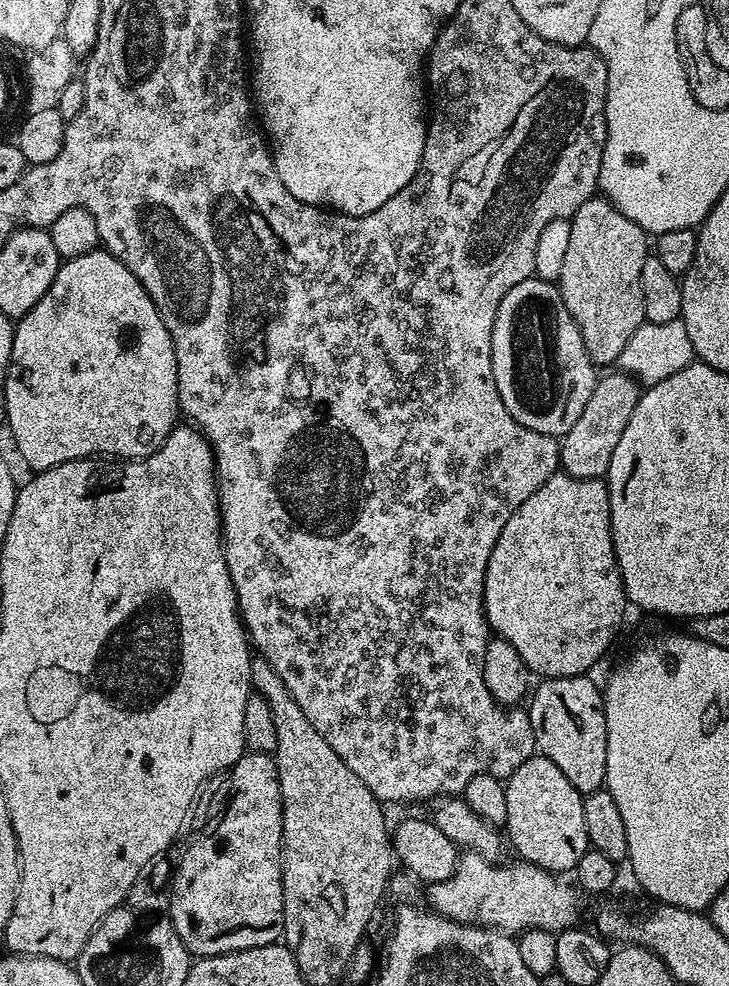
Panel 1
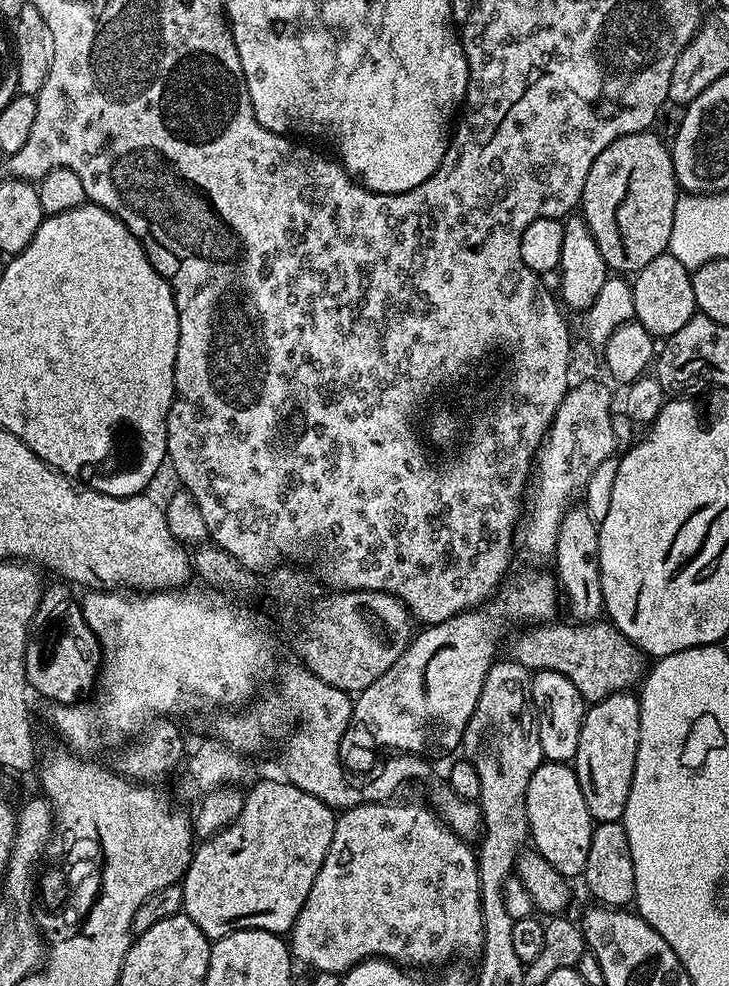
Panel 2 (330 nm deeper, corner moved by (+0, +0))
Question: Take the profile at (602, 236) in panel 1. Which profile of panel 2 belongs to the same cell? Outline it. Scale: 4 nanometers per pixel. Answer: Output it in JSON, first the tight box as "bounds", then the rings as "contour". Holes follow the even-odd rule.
{"bounds":[579,130,678,274],"contour":[[[652,130],[635,132],[610,142],[610,146],[606,146],[606,150],[602,150],[602,154],[598,154],[598,158],[594,158],[594,166],[590,166],[590,174],[586,174],[586,186],[580,195],[579,211],[590,226],[590,234],[594,238],[594,242],[598,242],[598,250],[602,250],[602,258],[606,258],[609,269],[616,274],[628,274],[626,272],[635,274],[642,270],[642,266],[647,266],[649,262],[654,262],[654,258],[658,258],[663,252],[668,251],[670,230],[674,230],[674,206],[678,199],[678,185],[674,162],[672,161],[672,149],[666,143],[666,140],[663,140],[660,136],[655,136],[654,133],[655,131]]]}

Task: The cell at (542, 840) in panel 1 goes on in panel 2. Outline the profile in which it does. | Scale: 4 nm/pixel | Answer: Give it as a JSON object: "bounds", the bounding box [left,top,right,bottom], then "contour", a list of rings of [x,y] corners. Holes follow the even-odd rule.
{"bounds":[526,762,594,878],"contour":[[[551,762],[540,764],[534,770],[534,778],[530,778],[530,786],[526,786],[526,814],[534,851],[565,878],[583,877],[594,821],[590,810],[586,810],[586,798],[582,798],[575,767]]]}

